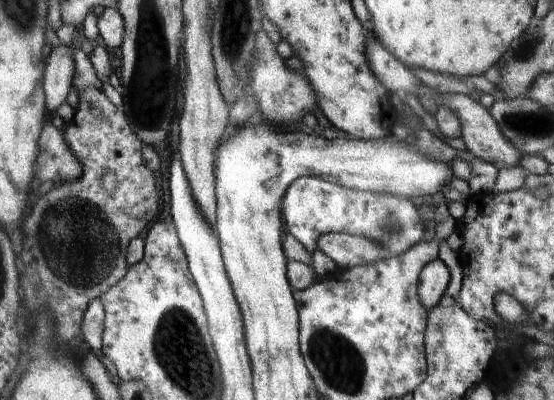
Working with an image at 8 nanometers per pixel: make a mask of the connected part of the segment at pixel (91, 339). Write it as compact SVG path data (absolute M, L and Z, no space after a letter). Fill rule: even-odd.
M96 298L86 313L81 341L99 353L102 353L105 343L106 319L103 298Z

